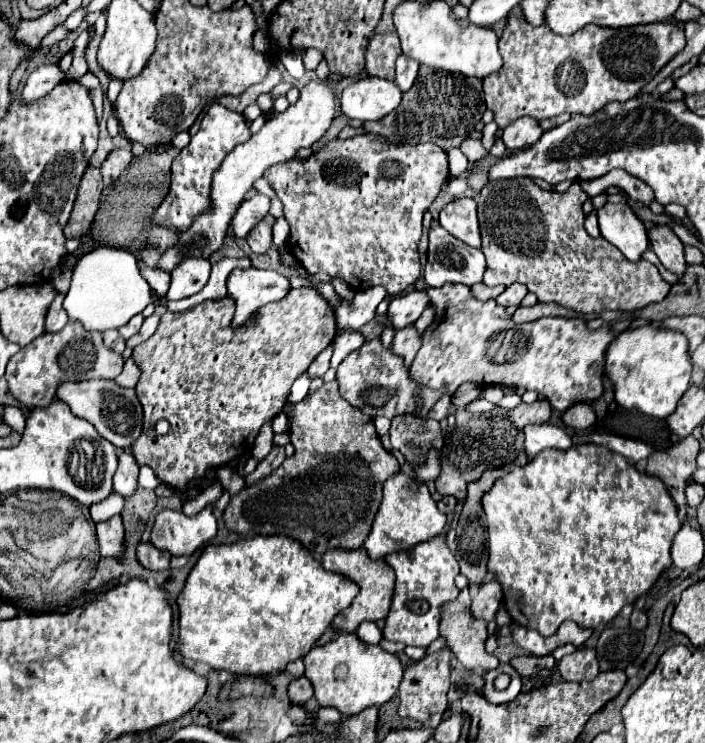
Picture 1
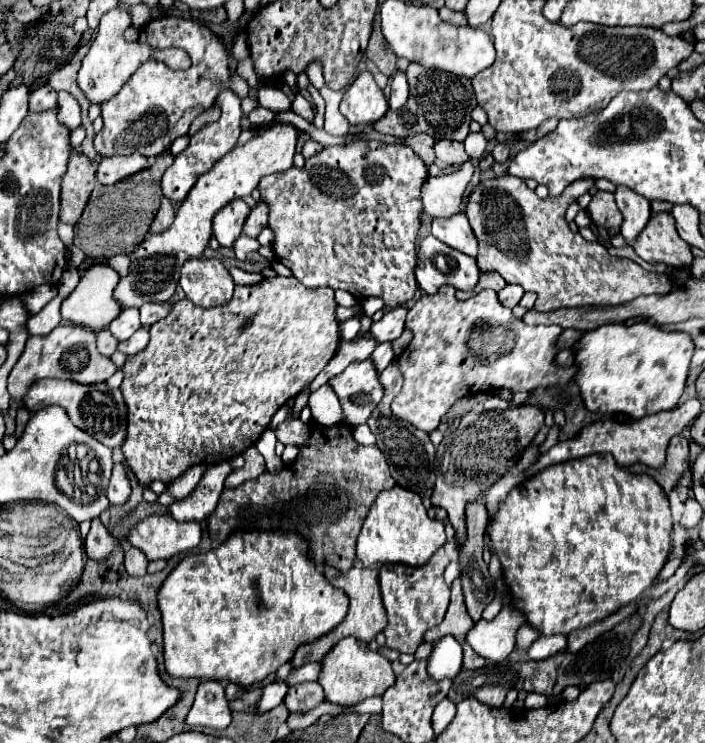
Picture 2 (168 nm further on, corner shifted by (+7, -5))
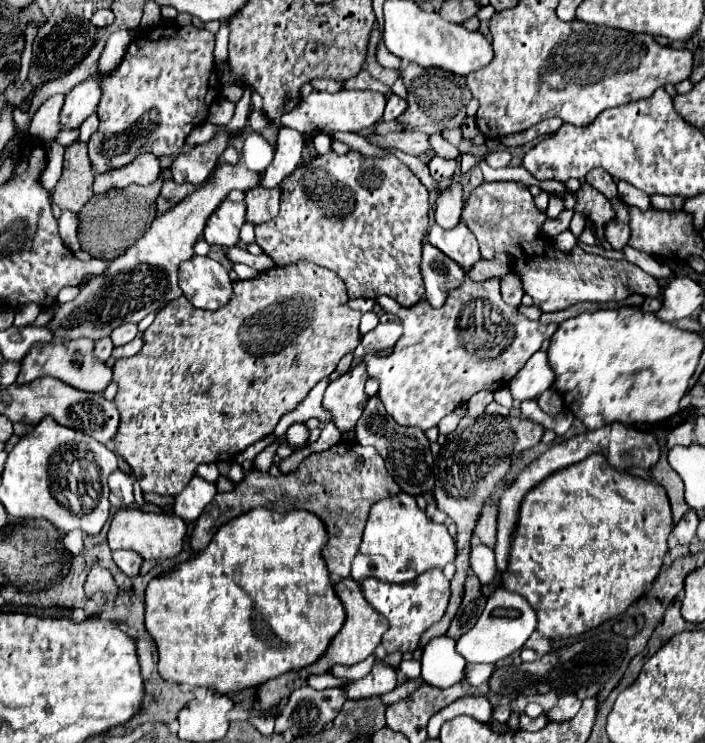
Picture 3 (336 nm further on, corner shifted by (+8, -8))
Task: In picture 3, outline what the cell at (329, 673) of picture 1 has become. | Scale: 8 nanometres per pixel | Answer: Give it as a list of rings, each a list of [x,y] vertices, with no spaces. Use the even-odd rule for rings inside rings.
[[[379,662],[373,666],[371,674],[347,684],[347,698],[349,700],[361,700],[369,696],[383,696],[391,692],[397,686],[397,672],[395,668]]]

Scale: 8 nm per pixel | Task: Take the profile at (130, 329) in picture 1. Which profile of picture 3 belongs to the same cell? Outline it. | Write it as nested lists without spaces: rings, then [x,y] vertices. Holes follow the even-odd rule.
[[[121,324],[119,328],[115,328],[113,332],[111,332],[111,340],[113,340],[113,344],[115,346],[123,346],[123,344],[127,344],[127,342],[131,342],[133,338],[137,336],[137,324]]]

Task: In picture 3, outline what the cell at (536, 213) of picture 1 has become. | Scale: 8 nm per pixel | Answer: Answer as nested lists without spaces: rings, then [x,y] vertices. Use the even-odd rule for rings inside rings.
[[[483,182],[465,202],[461,220],[475,234],[481,256],[491,258],[499,252],[509,252],[515,262],[515,272],[523,280],[525,294],[529,294],[543,312],[565,310],[577,302],[621,302],[629,294],[659,296],[659,282],[627,260],[607,260],[603,256],[587,254],[579,246],[571,252],[557,250],[549,240],[539,236],[545,214],[535,208],[529,188],[521,182]]]

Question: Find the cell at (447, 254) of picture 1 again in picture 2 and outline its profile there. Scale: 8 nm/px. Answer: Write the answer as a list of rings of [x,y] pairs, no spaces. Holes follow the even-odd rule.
[[[428,235],[422,239],[420,243],[420,251],[418,251],[418,267],[416,267],[416,279],[418,285],[424,293],[432,295],[436,293],[442,285],[452,285],[456,289],[462,291],[472,291],[480,279],[480,269],[476,265],[474,257],[468,257],[448,245],[444,245],[442,241],[438,241],[434,235]]]

